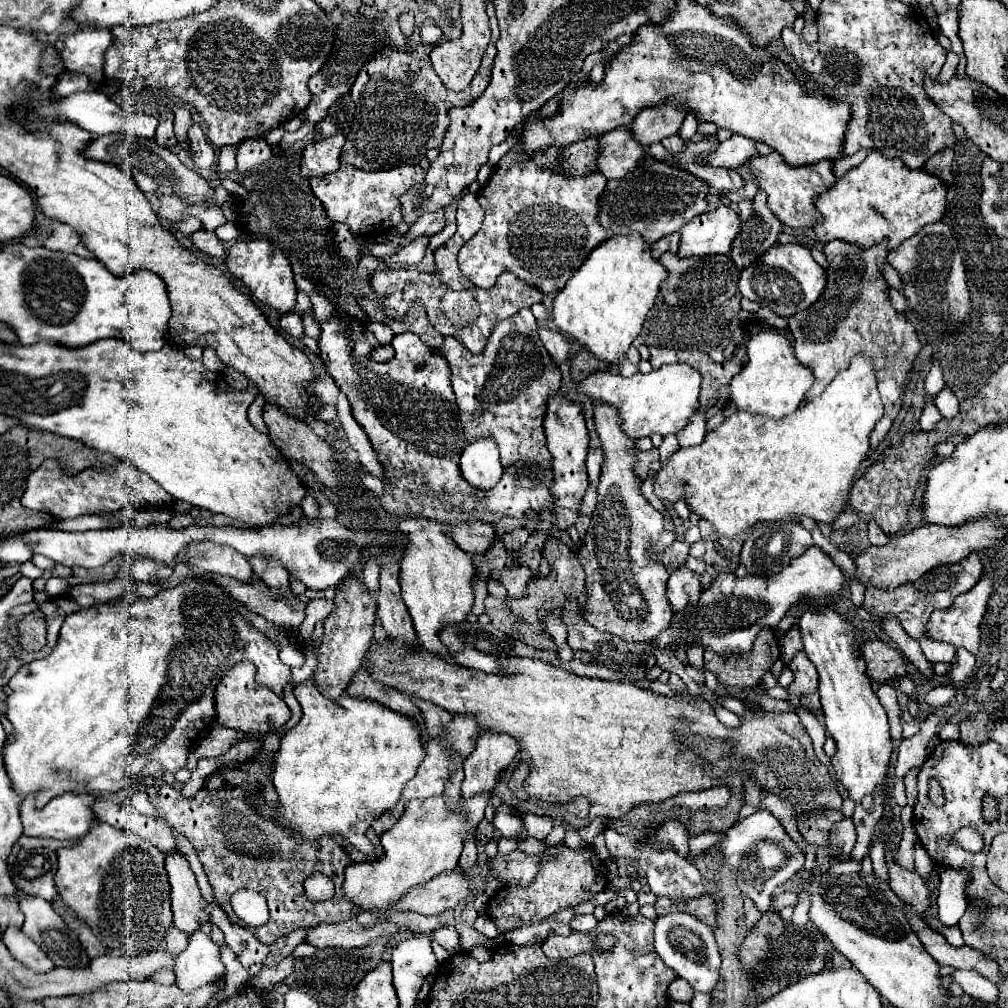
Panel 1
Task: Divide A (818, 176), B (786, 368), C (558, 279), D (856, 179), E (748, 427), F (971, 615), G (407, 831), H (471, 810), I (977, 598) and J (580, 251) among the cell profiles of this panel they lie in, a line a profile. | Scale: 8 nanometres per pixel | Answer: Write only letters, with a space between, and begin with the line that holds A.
A
B
C J
D
E
F I
G H

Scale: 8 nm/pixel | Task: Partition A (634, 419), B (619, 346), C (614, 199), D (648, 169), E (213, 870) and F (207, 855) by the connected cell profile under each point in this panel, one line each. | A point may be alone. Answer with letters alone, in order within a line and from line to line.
A
B
C D
E F

